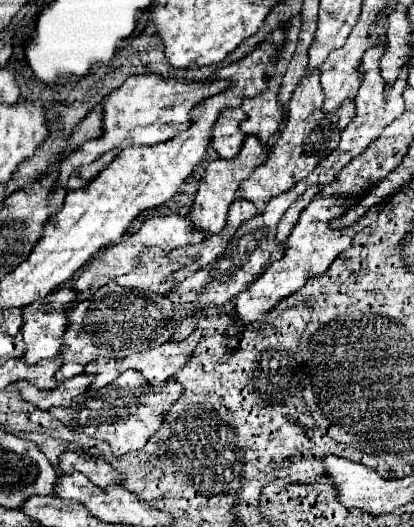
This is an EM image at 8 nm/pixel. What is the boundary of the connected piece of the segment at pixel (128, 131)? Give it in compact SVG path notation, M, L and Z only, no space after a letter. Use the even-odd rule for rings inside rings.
M155 74L147 76L129 76L123 86L113 90L103 102L103 130L99 138L87 140L79 148L71 150L59 164L59 178L57 186L65 186L69 176L77 172L81 166L93 164L101 154L117 148L123 140L131 140L131 144L141 146L153 146L159 142L165 142L173 136L177 136L181 130L191 126L189 110L199 104L201 100L219 94L223 88L227 88L227 80L215 80L215 82L185 82L185 80L173 80L173 78L159 78Z

